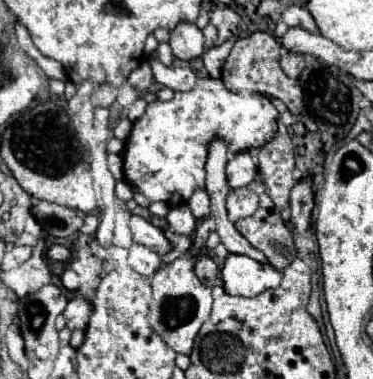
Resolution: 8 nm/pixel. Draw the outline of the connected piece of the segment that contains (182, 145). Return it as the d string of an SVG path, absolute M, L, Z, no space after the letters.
M203 78L203 80L197 82L197 86L195 86L193 90L189 90L189 92L175 92L175 98L169 100L169 102L157 98L157 100L153 100L153 102L147 104L145 112L133 122L133 130L131 130L131 134L129 134L129 138L127 138L127 144L125 144L125 158L123 158L123 162L125 162L125 176L127 176L127 180L133 182L133 186L135 186L139 192L143 192L151 202L159 200L159 202L165 202L165 204L179 204L179 202L187 200L187 198L193 194L195 188L203 188L203 180L205 180L203 164L205 164L205 154L207 154L205 144L209 142L211 136L221 136L223 140L227 140L229 146L231 146L231 150L245 150L245 148L251 148L251 146L261 146L261 144L265 144L265 142L269 142L269 140L273 138L273 134L275 134L275 130L277 130L277 118L279 118L279 112L277 112L273 100L267 98L265 94L233 94L233 92L229 92L229 90L223 86L221 80Z

